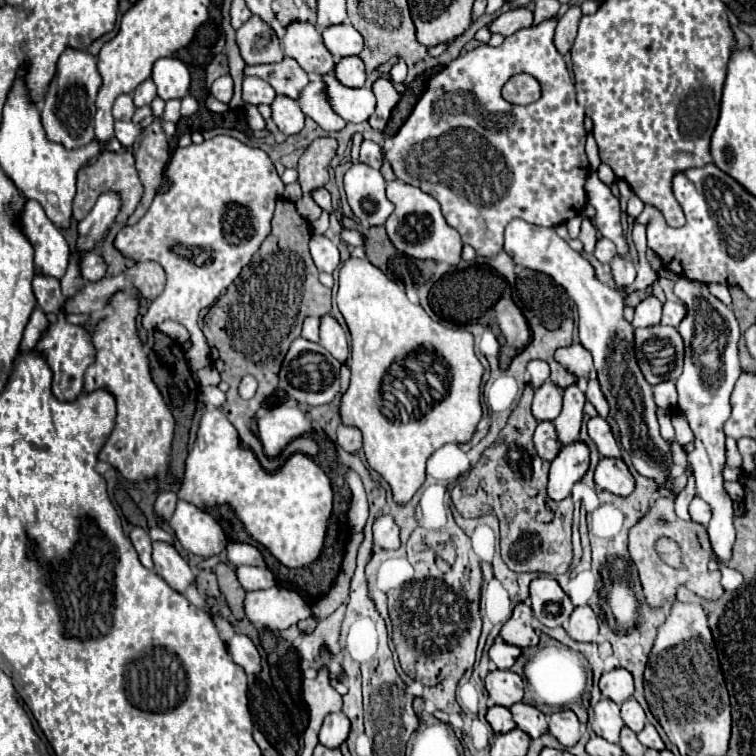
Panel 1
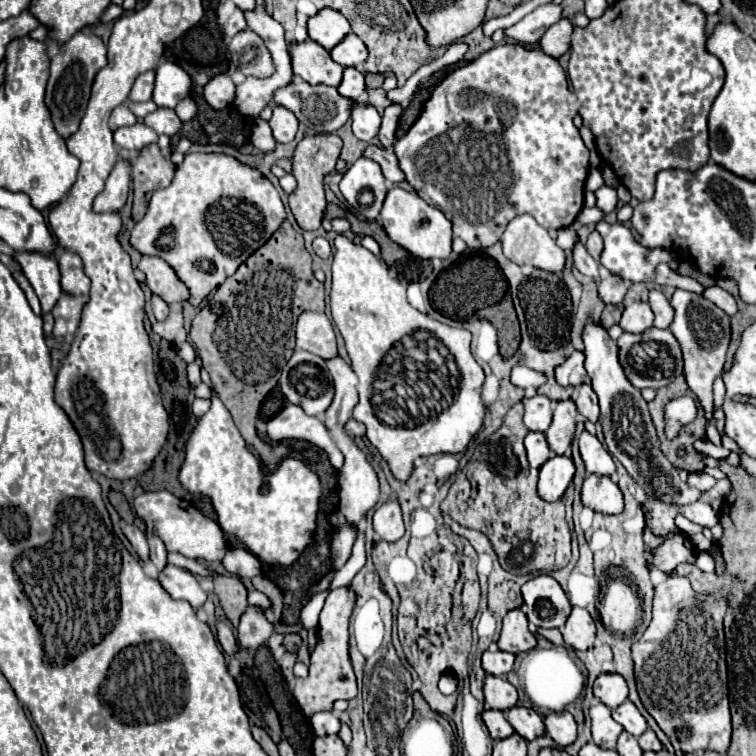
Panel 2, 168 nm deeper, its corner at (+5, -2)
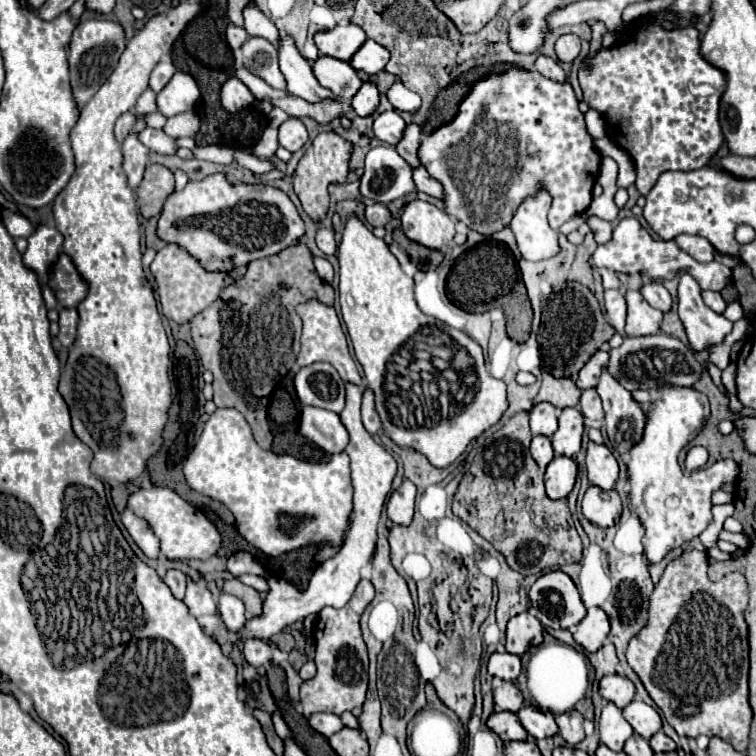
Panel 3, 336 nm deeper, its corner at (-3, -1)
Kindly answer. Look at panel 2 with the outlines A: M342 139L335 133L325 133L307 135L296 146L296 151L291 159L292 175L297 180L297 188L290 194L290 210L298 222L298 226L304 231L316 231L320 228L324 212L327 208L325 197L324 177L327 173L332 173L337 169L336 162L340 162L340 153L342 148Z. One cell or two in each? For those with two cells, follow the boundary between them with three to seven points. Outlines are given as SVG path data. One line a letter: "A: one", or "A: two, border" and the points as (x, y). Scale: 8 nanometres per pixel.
A: one

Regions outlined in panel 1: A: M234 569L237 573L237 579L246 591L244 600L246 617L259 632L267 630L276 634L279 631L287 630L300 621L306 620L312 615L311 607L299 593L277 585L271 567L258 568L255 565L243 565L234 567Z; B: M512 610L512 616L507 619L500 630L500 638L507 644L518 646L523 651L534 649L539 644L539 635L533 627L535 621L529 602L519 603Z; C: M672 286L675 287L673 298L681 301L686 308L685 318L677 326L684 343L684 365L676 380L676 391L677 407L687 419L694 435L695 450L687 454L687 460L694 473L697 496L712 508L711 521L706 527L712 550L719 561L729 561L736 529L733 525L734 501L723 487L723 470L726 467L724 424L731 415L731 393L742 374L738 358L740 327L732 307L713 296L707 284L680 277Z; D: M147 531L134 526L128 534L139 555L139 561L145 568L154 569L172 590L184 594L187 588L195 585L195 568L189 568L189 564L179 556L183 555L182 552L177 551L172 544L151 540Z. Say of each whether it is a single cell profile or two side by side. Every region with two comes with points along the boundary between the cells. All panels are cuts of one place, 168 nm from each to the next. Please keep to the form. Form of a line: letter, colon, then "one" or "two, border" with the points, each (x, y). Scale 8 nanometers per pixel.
A: two, border (276, 585), (266, 589), (246, 592)
B: one
C: one
D: two, border (154, 541), (151, 544), (151, 559), (154, 568)

